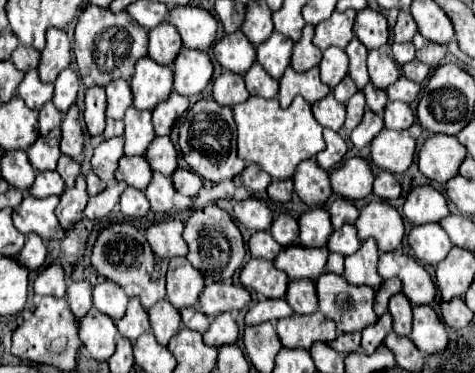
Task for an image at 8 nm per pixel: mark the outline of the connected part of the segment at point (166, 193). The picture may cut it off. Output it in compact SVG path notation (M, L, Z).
M153 173L153 179L151 179L149 187L145 189L145 193L147 193L147 199L151 203L151 211L165 213L173 207L175 189L173 189L173 183L171 183L169 177Z

